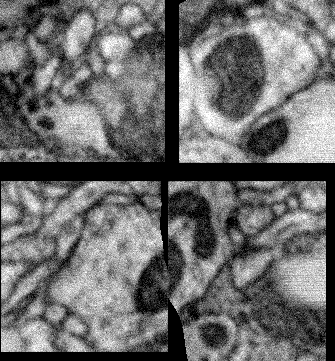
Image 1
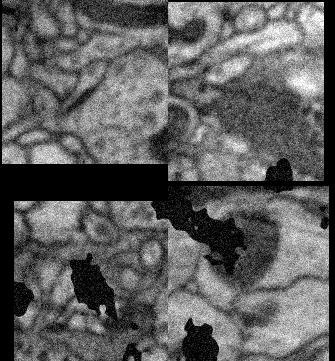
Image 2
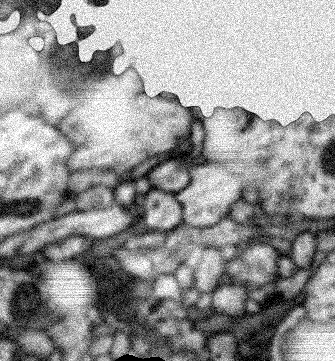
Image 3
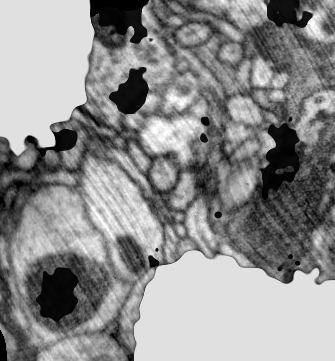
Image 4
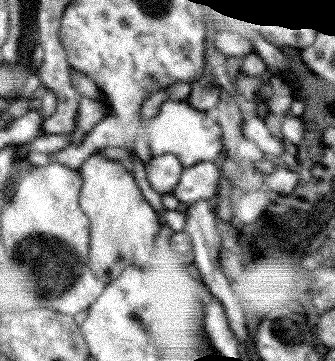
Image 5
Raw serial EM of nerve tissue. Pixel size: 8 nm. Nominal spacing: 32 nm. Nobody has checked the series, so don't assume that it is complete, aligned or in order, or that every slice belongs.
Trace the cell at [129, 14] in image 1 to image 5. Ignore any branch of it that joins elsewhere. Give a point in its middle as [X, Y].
[254, 64]

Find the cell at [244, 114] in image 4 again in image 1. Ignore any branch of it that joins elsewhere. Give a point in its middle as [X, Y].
[80, 32]

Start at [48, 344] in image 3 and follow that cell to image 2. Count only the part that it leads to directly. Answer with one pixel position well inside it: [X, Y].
[181, 173]

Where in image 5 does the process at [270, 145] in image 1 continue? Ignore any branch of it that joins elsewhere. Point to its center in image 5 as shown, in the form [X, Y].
[124, 229]

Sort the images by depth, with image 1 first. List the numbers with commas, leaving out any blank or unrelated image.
1, 4, 2, 5, 3

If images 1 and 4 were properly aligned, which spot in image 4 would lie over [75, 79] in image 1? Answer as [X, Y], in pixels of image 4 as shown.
[277, 114]

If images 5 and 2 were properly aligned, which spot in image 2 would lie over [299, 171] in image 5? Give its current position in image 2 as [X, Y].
[35, 332]

